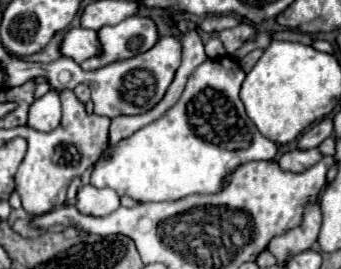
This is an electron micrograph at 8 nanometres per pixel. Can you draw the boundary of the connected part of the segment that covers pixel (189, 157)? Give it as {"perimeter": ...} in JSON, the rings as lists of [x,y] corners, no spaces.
{"perimeter":[[[231,56],[203,62],[187,80],[179,102],[159,120],[119,142],[109,158],[97,160],[91,184],[113,188],[137,202],[173,202],[189,194],[219,192],[227,172],[251,160],[273,160],[275,144],[245,114],[239,88],[245,72]]]}

